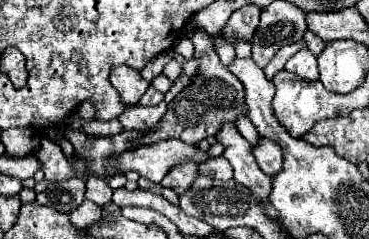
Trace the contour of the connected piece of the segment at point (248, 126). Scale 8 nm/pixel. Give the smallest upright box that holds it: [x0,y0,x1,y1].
[237,119,259,147]

